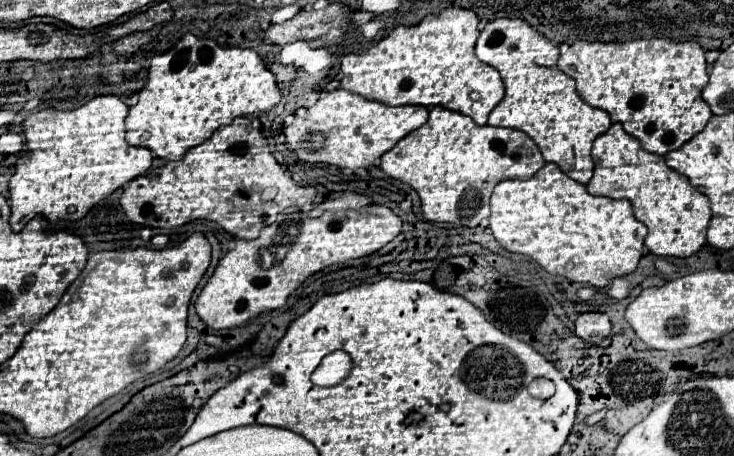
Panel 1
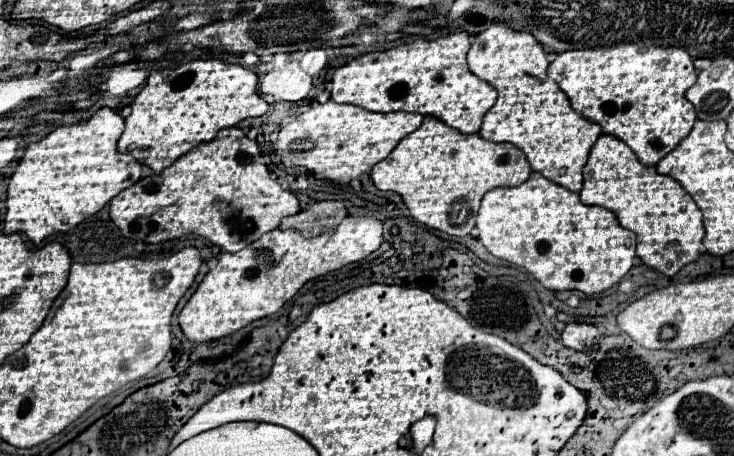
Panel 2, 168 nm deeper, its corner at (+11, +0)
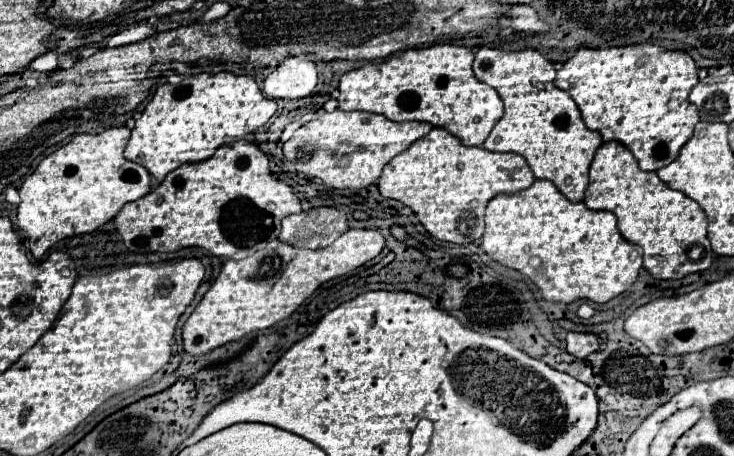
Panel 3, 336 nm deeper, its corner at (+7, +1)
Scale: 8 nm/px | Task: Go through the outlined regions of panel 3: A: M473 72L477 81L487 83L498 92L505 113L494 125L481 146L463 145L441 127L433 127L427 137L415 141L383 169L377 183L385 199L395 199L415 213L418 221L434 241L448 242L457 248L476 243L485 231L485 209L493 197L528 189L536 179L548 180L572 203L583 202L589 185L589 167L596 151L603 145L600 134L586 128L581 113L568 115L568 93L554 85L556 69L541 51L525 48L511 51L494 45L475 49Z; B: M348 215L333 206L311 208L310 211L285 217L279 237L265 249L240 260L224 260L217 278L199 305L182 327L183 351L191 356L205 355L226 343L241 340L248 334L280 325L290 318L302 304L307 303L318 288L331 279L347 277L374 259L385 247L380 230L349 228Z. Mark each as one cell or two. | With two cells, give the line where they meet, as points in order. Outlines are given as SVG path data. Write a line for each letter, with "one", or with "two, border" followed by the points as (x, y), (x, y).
A: two, border (480, 146), (496, 152), (515, 152), (519, 154), (536, 178)
B: two, border (348, 227), (329, 245), (321, 248), (297, 247), (277, 239)

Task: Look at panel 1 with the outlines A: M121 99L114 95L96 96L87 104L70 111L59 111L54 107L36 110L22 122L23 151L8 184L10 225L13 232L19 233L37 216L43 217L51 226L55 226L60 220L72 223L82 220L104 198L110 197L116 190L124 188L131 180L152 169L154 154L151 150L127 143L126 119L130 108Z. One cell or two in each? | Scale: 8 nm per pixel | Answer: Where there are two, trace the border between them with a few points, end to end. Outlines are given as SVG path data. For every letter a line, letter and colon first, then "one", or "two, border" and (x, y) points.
A: one

